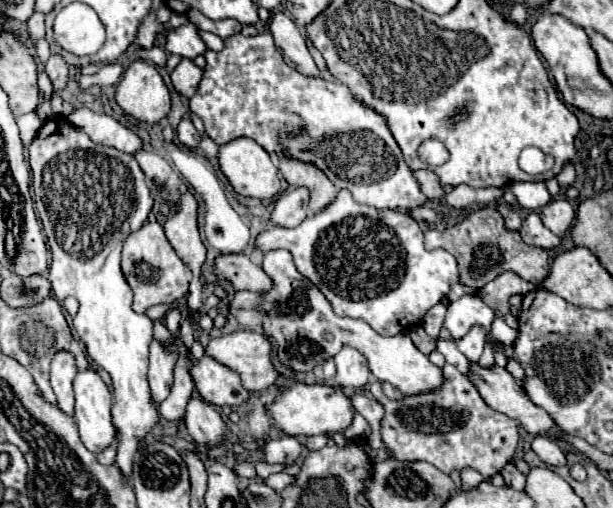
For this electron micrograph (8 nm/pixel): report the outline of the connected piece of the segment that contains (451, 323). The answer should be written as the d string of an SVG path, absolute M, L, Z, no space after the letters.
M463 295L457 301L449 303L443 327L451 333L455 341L459 341L473 323L479 323L489 331L493 319L495 313L481 301L479 295Z

